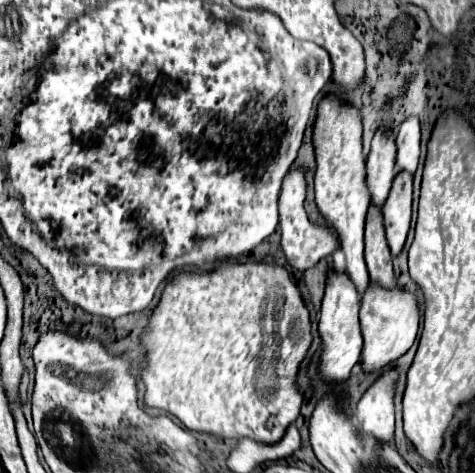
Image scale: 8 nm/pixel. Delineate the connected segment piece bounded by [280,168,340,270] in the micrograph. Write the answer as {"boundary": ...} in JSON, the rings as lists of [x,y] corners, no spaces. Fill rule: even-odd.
{"boundary":[[[296,168],[286,174],[282,182],[282,192],[280,192],[280,226],[282,226],[282,250],[288,258],[288,262],[296,270],[308,270],[312,268],[320,258],[334,254],[340,250],[340,242],[336,238],[336,232],[333,232],[329,226],[315,226],[306,218],[304,212],[304,202],[306,198],[306,182],[304,182],[304,172],[302,168]]]}

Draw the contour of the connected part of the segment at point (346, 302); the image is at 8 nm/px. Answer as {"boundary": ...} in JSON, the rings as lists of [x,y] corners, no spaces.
{"boundary":[[[328,270],[326,274],[326,294],[322,300],[322,310],[320,310],[320,322],[318,330],[324,342],[324,352],[322,352],[322,376],[326,382],[336,382],[342,384],[348,380],[350,370],[360,358],[362,350],[362,334],[360,334],[360,320],[358,320],[358,310],[360,310],[360,298],[356,292],[356,286],[352,286],[352,280],[348,278],[346,272],[334,272]]]}

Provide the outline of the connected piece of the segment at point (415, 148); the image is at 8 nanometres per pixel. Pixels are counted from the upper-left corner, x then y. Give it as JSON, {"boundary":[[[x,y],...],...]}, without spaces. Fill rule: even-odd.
{"boundary":[[[408,116],[400,124],[396,144],[398,144],[396,170],[410,170],[414,174],[420,156],[420,122],[416,116]]]}

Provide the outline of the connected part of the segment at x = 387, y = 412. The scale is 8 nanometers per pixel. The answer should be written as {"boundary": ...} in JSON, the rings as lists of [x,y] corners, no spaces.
{"boundary":[[[396,366],[382,370],[372,386],[360,398],[360,414],[356,404],[356,424],[364,434],[374,436],[378,442],[394,440],[394,390],[398,382]]]}

